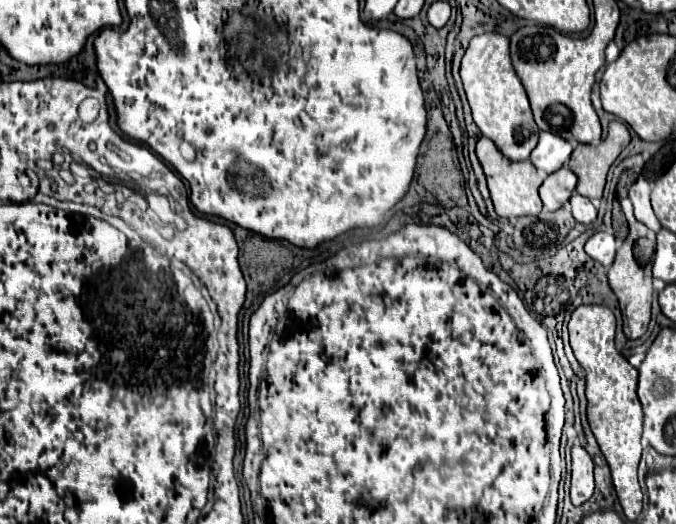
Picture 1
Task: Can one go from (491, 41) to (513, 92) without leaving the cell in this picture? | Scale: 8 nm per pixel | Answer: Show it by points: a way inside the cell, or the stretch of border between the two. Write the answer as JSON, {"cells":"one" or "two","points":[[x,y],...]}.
{"cells":"one","points":[[480,74]]}

